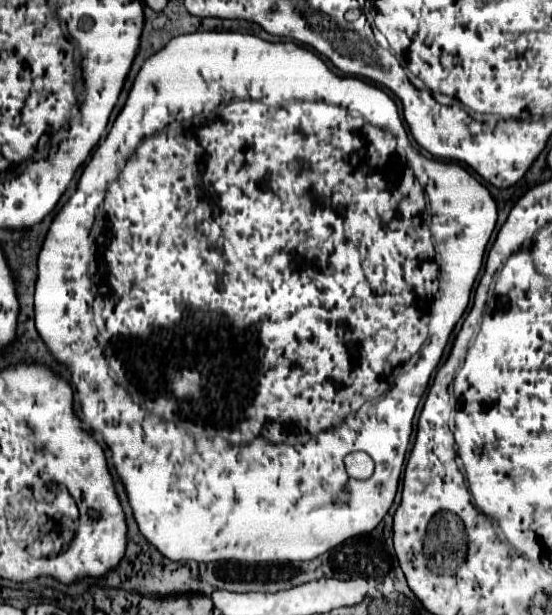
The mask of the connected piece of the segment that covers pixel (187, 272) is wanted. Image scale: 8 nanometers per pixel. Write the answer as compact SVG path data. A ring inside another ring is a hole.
M198 31L190 35L178 35L170 39L170 43L148 57L138 71L130 95L118 113L112 129L108 131L106 139L100 143L100 147L94 151L92 159L84 167L80 181L76 185L74 195L62 205L58 215L52 219L50 229L46 233L46 239L42 243L40 255L38 255L38 279L36 279L36 295L34 295L34 313L36 313L36 329L40 339L46 343L48 351L52 357L68 371L70 383L74 385L74 399L80 403L78 417L80 421L88 427L88 431L96 437L98 441L104 441L106 447L112 453L112 465L126 489L128 503L132 507L134 519L138 523L140 533L168 559L172 561L242 561L242 563L266 563L266 561L310 561L320 557L322 553L334 549L342 541L368 533L376 529L376 525L384 519L388 513L396 489L398 489L398 479L402 473L402 461L406 459L406 449L412 433L412 419L416 413L416 407L430 383L430 377L434 369L440 365L440 359L444 355L444 349L450 341L450 335L464 315L468 301L470 301L470 291L474 285L474 279L482 267L482 257L486 243L496 227L496 201L492 199L490 191L476 181L464 167L454 165L456 162L442 161L439 159L428 159L420 151L416 151L408 143L408 135L394 99L380 89L378 85L358 77L338 77L328 69L328 65L314 55L311 49L300 47L295 42L287 40L284 42L270 42L248 33L232 33L232 31ZM434 243L442 243L442 273L440 265L434 261ZM354 451L366 451L372 453L372 459L376 463L374 475L370 479L352 479L346 473L344 467L344 457Z

